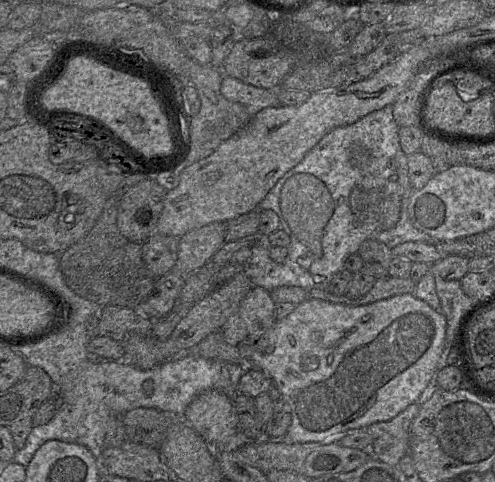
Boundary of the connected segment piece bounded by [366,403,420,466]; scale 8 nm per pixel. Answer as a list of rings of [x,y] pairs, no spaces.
[[[414,403],[389,421],[368,426],[366,429],[372,438],[369,450],[371,456],[390,466],[397,466],[400,459],[409,452],[410,426],[419,410],[420,405]]]

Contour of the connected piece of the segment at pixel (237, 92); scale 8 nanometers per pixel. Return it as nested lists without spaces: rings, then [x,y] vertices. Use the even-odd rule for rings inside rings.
[[[223,76],[220,92],[227,100],[244,105],[251,116],[280,105],[277,90],[255,87],[230,76]]]

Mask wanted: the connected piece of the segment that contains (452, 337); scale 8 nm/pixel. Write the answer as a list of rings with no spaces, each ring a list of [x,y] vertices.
[[[434,276],[435,286],[438,298],[440,300],[440,312],[445,316],[447,321],[446,333],[445,333],[445,348],[442,353],[442,357],[438,363],[438,370],[447,366],[446,358],[448,356],[449,350],[454,347],[458,349],[459,331],[461,324],[466,316],[466,314],[474,307],[474,300],[468,297],[462,290],[460,281],[458,280],[444,280],[439,276]]]

